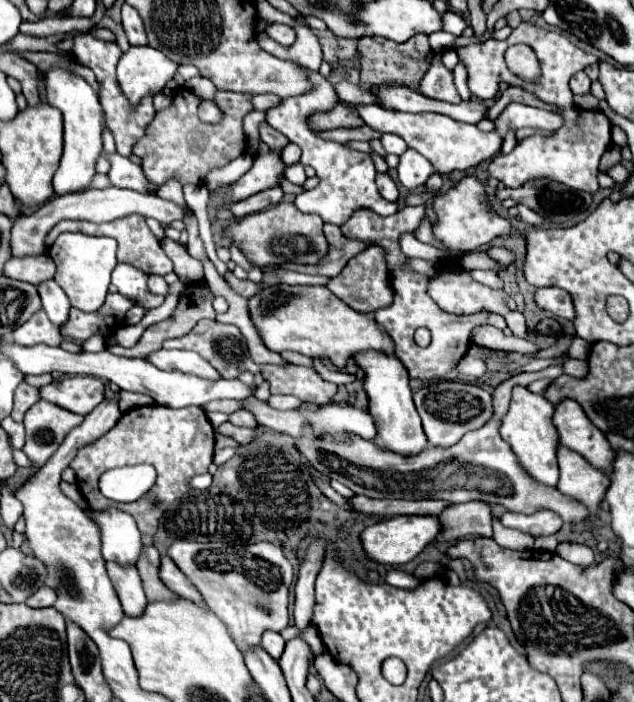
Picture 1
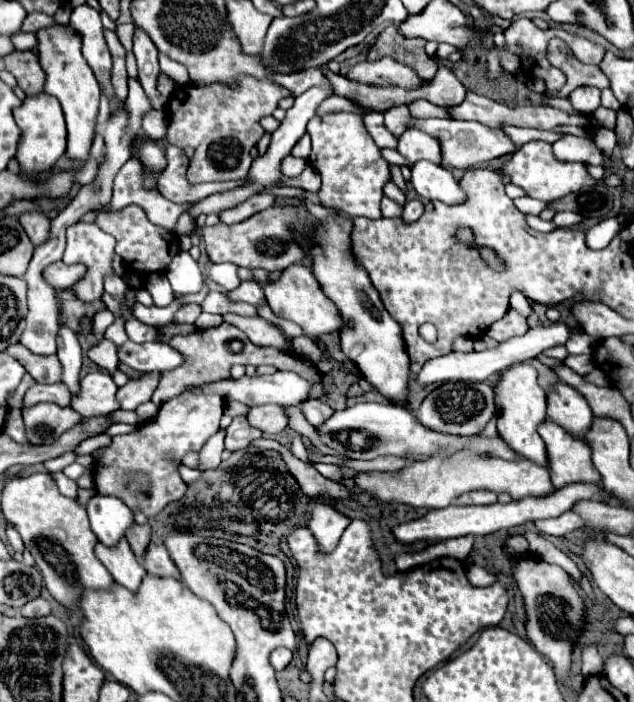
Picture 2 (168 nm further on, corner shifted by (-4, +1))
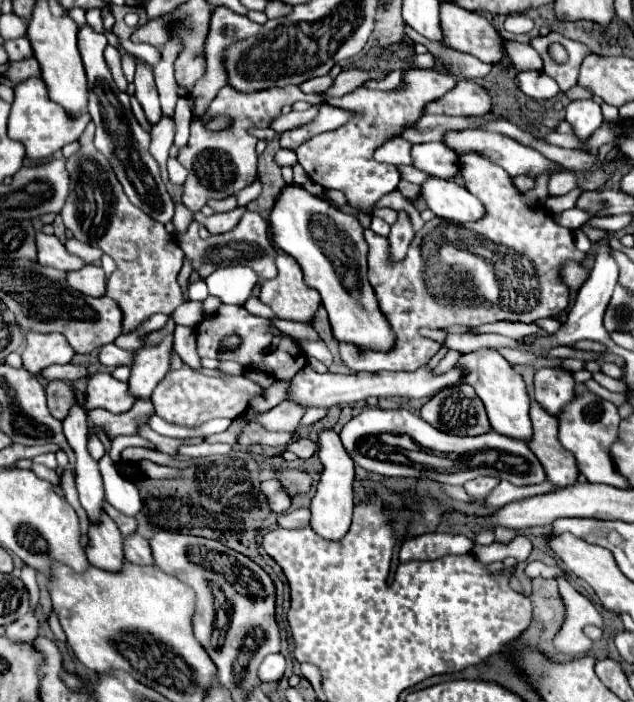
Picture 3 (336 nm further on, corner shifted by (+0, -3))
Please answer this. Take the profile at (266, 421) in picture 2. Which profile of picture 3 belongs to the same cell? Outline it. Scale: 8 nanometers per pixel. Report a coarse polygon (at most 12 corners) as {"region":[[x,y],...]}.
{"region":[[282,401],[254,421],[270,431],[296,431],[306,407]]}

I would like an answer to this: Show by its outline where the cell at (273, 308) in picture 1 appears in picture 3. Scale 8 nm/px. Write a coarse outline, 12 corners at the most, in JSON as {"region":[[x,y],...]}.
{"region":[[276,253],[278,275],[258,299],[280,319],[310,323],[318,291],[294,257]]}

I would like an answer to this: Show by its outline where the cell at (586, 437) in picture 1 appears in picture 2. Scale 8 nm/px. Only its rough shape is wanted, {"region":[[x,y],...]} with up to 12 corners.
{"region":[[570,385],[548,395],[548,419],[586,443],[592,429],[588,401]]}

